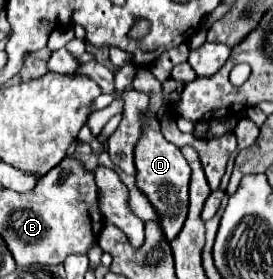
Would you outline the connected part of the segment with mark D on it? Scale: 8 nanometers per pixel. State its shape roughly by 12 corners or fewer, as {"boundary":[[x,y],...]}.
{"boundary":[[139,68],[151,92],[135,146],[137,186],[173,240],[189,206],[191,168],[157,120],[159,80]]}

